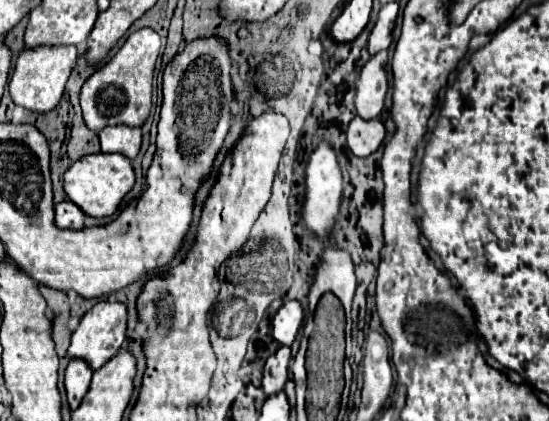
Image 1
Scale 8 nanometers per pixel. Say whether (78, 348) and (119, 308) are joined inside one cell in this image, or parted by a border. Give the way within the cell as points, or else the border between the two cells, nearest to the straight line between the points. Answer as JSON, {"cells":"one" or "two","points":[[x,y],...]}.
{"cells":"one","points":[[79,337]]}

